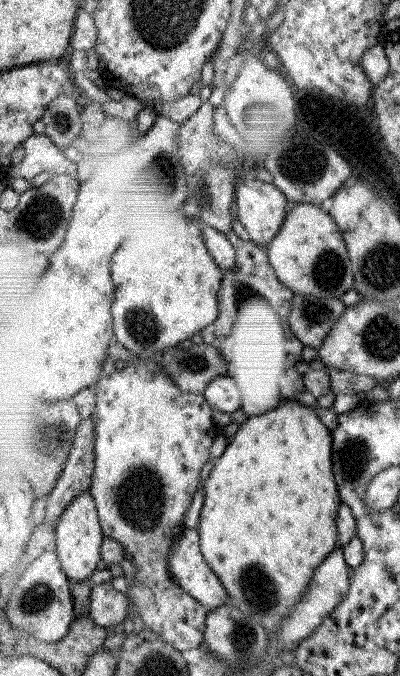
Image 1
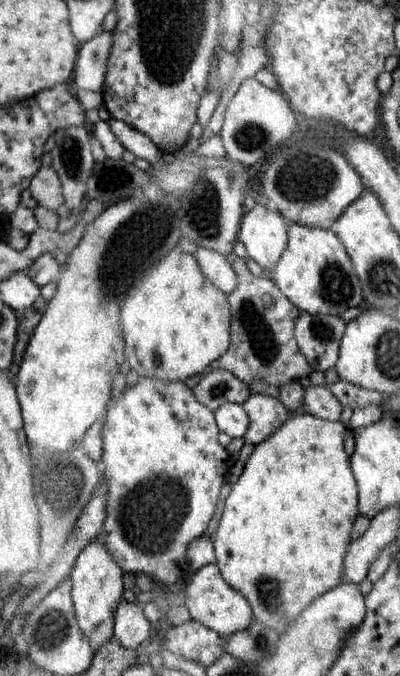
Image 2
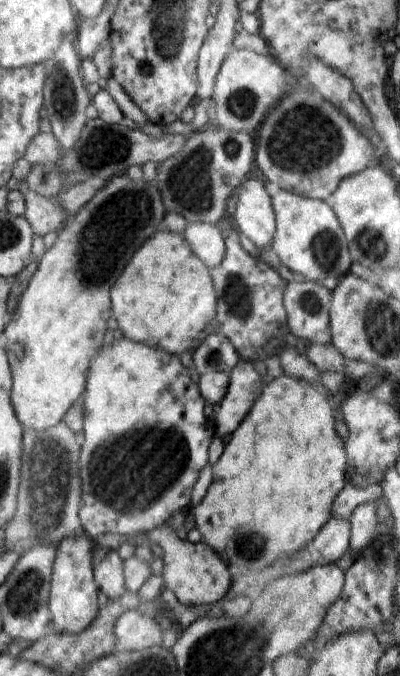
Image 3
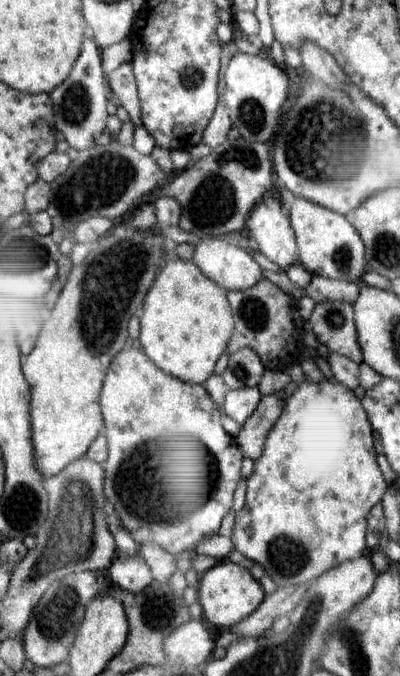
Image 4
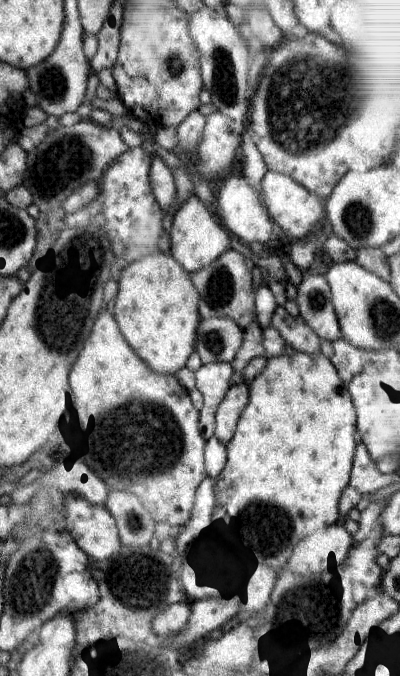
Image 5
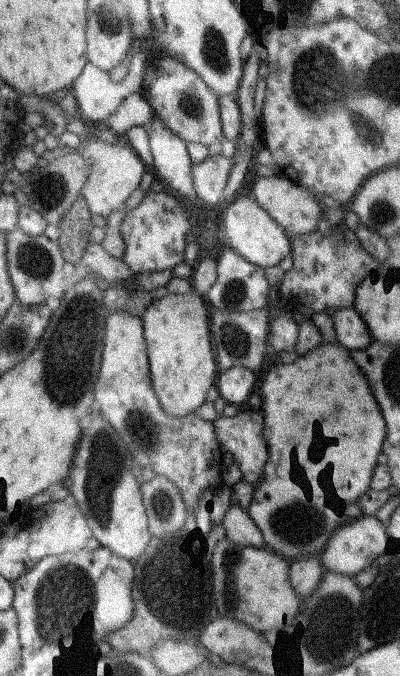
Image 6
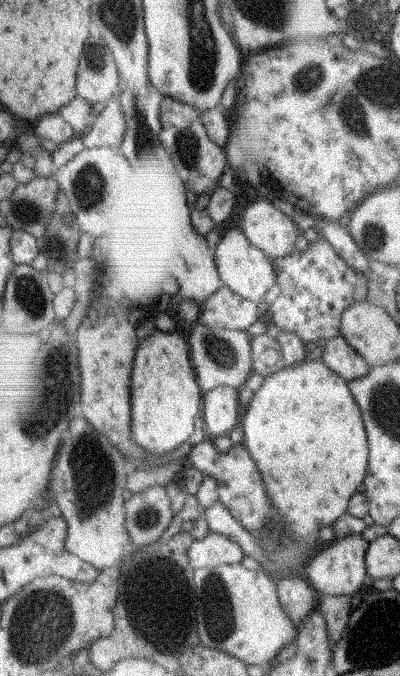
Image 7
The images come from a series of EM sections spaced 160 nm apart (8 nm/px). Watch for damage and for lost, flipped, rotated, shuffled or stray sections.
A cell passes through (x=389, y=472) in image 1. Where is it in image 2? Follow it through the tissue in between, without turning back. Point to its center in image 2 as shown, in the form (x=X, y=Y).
(x=382, y=532)

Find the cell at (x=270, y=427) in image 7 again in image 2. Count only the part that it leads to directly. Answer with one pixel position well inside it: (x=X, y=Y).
(x=283, y=540)

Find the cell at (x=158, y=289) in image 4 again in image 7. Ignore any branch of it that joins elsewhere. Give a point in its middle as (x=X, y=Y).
(x=166, y=401)

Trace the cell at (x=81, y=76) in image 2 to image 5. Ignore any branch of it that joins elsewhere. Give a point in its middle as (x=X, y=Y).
(x=109, y=38)

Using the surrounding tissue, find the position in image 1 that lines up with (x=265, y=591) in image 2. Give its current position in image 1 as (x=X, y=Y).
(x=244, y=564)

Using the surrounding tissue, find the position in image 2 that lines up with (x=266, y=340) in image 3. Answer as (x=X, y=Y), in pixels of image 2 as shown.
(x=278, y=366)

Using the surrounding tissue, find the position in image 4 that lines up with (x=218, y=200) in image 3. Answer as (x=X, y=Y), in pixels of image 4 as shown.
(x=239, y=220)

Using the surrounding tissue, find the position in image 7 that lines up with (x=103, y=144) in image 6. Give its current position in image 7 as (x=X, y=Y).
(x=94, y=169)

